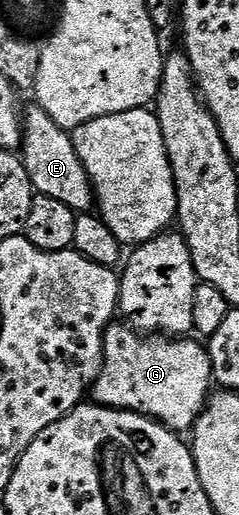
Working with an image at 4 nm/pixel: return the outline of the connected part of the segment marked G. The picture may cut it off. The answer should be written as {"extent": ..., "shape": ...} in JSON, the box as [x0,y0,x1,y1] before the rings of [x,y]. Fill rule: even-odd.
{"extent":[91,325,215,433],"shape":[[[110,325],[105,331],[105,363],[91,387],[92,402],[120,411],[138,411],[178,433],[192,432],[215,383],[208,350],[193,337],[149,338],[128,325],[117,326]]]}

